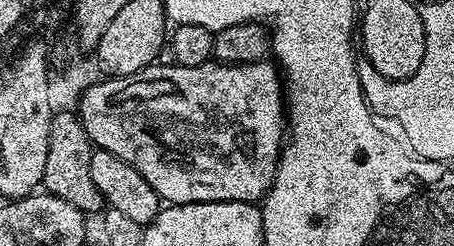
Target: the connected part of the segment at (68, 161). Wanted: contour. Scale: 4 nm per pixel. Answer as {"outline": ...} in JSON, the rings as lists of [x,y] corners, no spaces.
{"outline":[[[58,112],[50,121],[50,149],[46,149],[46,173],[43,190],[50,195],[57,195],[62,201],[70,201],[74,209],[83,211],[85,216],[96,217],[105,210],[104,195],[98,193],[98,185],[94,185],[90,177],[90,157],[94,144],[89,139],[86,129],[80,124],[79,114]]]}

